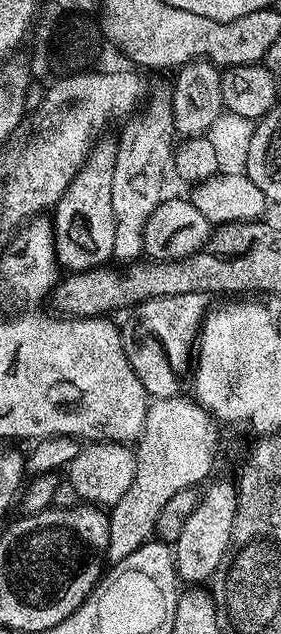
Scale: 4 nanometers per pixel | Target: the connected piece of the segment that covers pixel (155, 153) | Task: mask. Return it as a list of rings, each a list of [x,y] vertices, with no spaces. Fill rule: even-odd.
[[[163,97],[149,102],[142,107],[143,114],[134,115],[135,120],[124,128],[123,135],[120,136],[115,146],[113,255],[116,259],[120,258],[123,261],[120,263],[123,264],[131,264],[144,257],[143,234],[147,221],[165,197],[163,181],[167,178],[167,170],[169,174],[172,169],[173,151],[177,146],[175,121],[171,115],[170,101]]]

